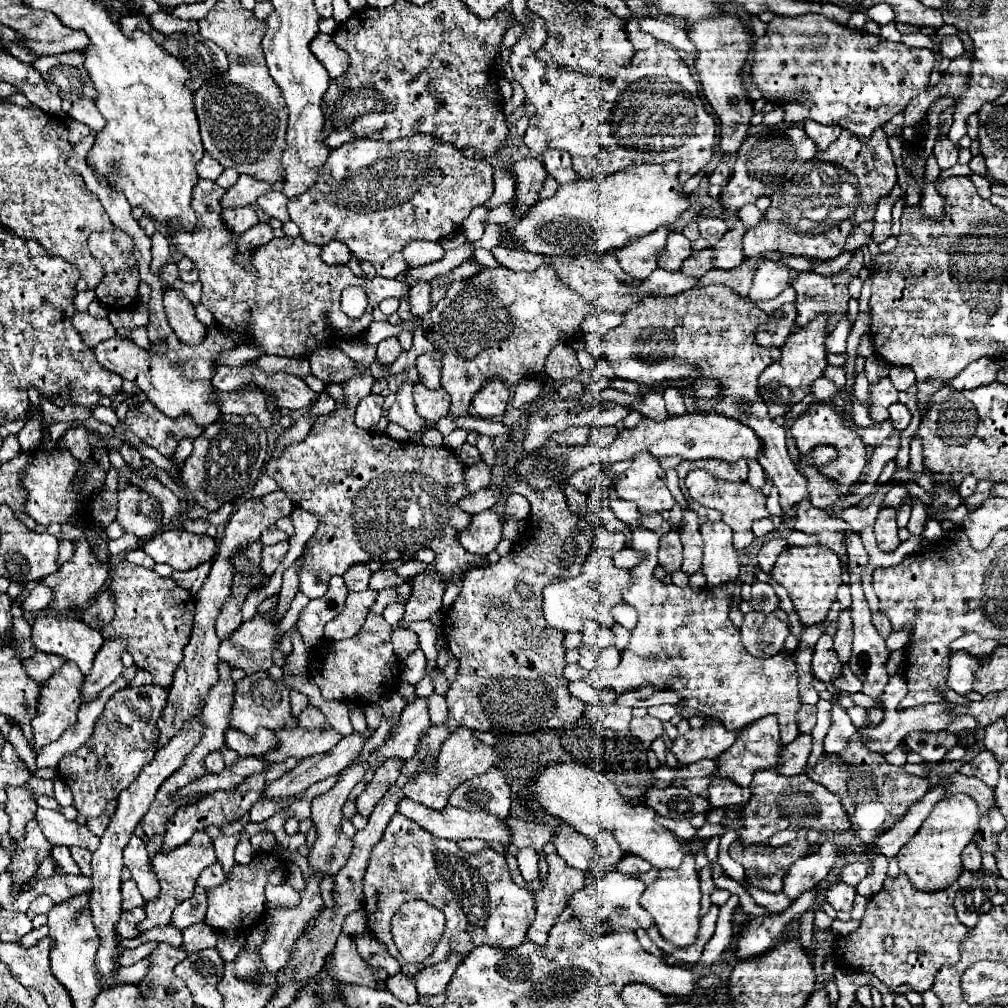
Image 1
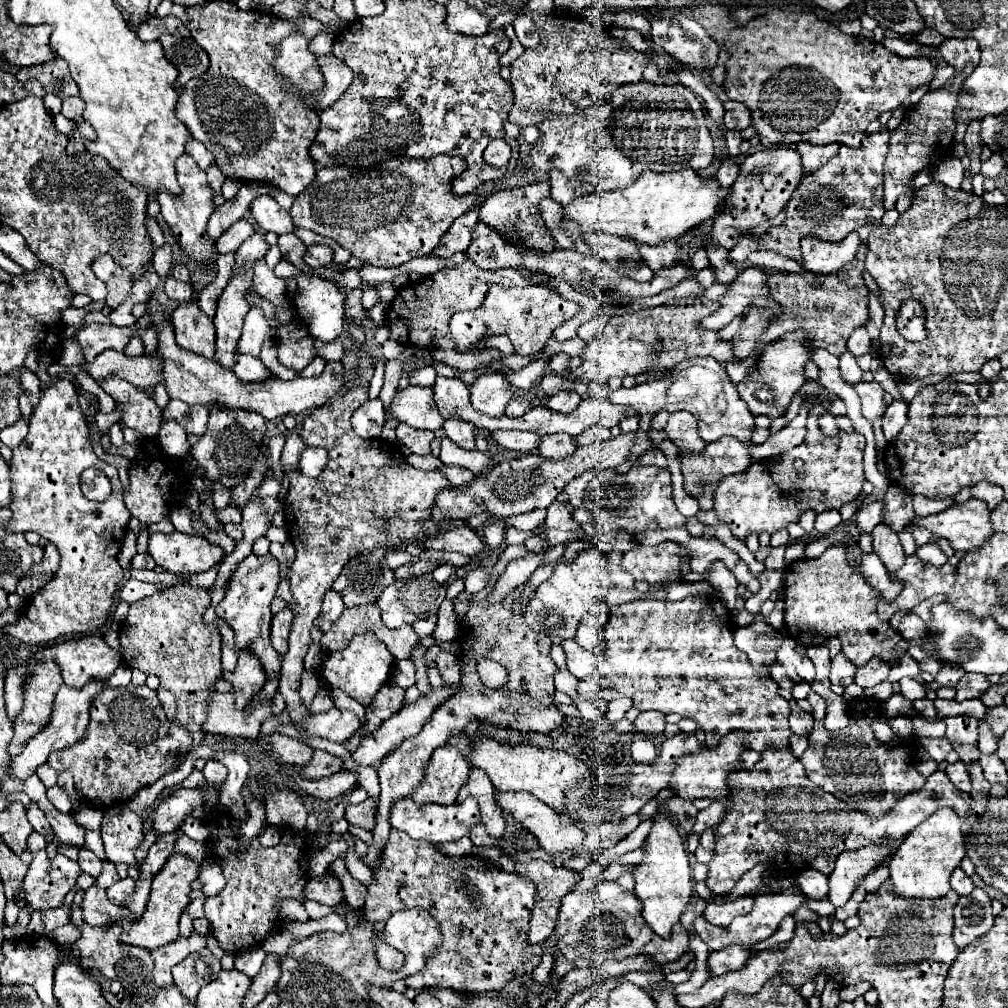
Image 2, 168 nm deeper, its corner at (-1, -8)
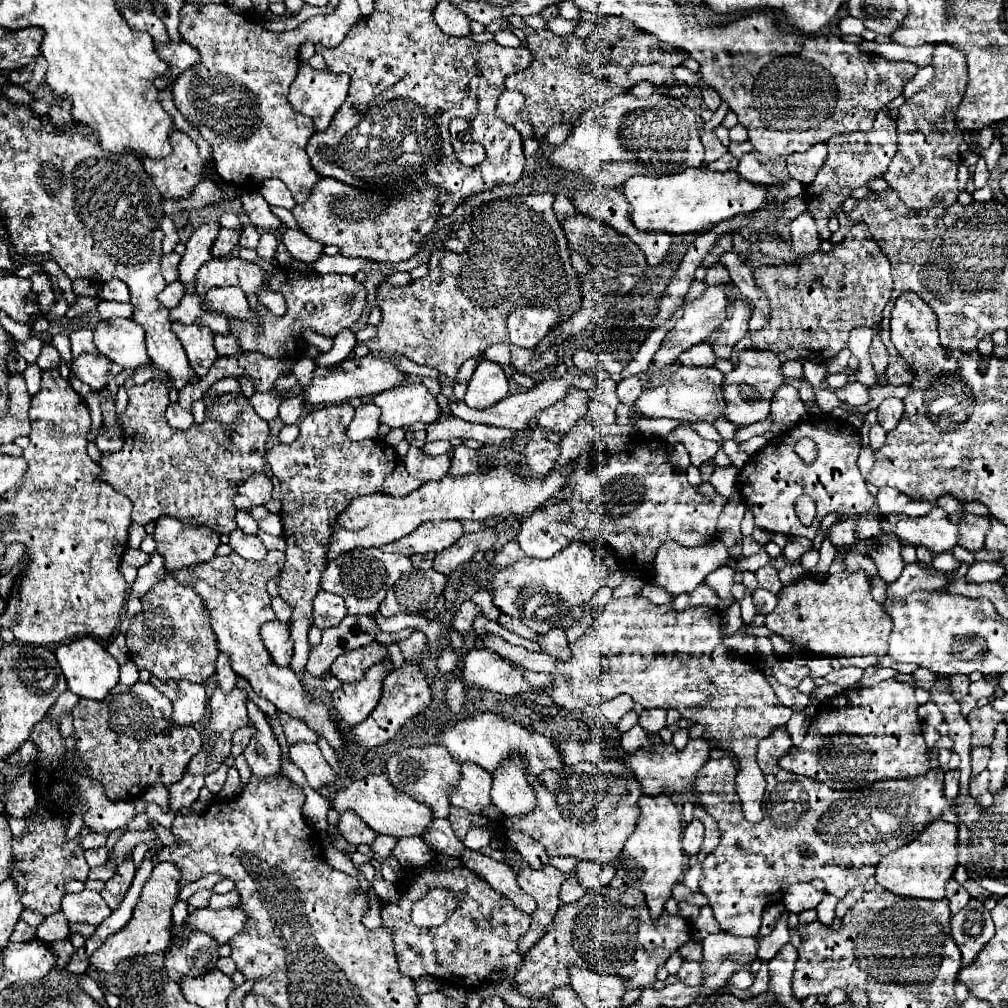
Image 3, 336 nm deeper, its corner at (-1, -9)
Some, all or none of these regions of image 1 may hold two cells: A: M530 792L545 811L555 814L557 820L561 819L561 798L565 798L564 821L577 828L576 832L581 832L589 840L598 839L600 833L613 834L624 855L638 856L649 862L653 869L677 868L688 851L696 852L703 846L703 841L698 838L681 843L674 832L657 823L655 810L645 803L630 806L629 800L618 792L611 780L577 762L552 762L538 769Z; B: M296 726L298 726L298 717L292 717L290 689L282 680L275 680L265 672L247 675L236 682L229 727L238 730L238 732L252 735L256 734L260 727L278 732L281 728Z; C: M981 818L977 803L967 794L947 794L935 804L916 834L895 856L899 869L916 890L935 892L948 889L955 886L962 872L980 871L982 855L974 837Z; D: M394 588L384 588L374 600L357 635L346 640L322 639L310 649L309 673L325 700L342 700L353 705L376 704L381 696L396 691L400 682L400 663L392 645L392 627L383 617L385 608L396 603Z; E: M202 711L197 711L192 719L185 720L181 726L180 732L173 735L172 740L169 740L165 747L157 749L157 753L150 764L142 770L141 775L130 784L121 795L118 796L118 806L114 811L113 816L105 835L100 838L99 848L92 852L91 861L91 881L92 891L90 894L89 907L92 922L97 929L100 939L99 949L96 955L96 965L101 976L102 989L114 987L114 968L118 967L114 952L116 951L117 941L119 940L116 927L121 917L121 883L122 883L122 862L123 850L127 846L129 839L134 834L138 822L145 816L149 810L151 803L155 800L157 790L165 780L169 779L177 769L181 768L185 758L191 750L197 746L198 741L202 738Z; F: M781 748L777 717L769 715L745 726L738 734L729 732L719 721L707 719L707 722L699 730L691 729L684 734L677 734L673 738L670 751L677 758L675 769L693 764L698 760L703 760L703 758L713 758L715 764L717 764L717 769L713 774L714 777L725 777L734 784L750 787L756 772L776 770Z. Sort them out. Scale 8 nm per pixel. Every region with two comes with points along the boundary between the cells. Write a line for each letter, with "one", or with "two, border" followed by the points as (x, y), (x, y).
A: one
B: one
C: two, border (974, 840), (961, 853), (960, 863), (963, 871)
D: one
E: one
F: two, border (737, 734), (732, 742), (714, 759)

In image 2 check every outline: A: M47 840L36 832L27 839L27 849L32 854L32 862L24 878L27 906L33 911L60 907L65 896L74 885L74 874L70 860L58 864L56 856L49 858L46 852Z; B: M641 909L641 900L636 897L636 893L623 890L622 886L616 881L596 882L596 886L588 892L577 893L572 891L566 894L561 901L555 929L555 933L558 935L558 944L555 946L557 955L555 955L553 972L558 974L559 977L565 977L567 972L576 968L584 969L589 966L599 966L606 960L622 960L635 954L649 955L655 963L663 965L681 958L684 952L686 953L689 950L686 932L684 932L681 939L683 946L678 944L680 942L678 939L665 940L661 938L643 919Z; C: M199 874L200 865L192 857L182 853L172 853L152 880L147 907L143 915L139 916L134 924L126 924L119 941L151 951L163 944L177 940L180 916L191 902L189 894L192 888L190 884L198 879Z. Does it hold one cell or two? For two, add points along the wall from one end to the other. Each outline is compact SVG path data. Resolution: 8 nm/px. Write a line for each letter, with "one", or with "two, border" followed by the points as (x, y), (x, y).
A: one
B: one
C: one

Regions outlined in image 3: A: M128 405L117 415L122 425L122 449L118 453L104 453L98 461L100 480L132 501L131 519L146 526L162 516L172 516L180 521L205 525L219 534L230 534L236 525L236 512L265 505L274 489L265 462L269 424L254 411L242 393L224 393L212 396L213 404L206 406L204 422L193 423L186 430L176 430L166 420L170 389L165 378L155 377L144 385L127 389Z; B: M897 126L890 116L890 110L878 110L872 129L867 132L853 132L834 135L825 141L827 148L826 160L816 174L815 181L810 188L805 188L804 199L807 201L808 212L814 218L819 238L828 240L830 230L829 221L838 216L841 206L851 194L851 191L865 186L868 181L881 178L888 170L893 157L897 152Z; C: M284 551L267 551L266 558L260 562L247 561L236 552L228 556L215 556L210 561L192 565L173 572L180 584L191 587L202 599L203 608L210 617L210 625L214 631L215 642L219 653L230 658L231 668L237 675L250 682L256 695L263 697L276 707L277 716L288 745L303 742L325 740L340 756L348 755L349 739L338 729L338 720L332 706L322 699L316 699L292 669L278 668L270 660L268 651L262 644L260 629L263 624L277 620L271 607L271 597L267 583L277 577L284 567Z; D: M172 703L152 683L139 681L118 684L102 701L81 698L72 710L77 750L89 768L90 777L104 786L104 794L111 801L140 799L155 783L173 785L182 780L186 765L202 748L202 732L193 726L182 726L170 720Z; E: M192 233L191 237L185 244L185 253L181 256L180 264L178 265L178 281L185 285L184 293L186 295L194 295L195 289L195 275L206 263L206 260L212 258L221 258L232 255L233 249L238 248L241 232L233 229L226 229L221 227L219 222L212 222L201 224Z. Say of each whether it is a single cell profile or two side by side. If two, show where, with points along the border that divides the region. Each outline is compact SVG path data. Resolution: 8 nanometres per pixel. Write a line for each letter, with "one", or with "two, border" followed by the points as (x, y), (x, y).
A: two, border (265, 470), (252, 473), (237, 487), (233, 503), (238, 509)
B: one
C: two, border (278, 713), (285, 712), (289, 716), (301, 719), (318, 738)
D: one
E: two, border (221, 227), (211, 243), (209, 253), (212, 257)

